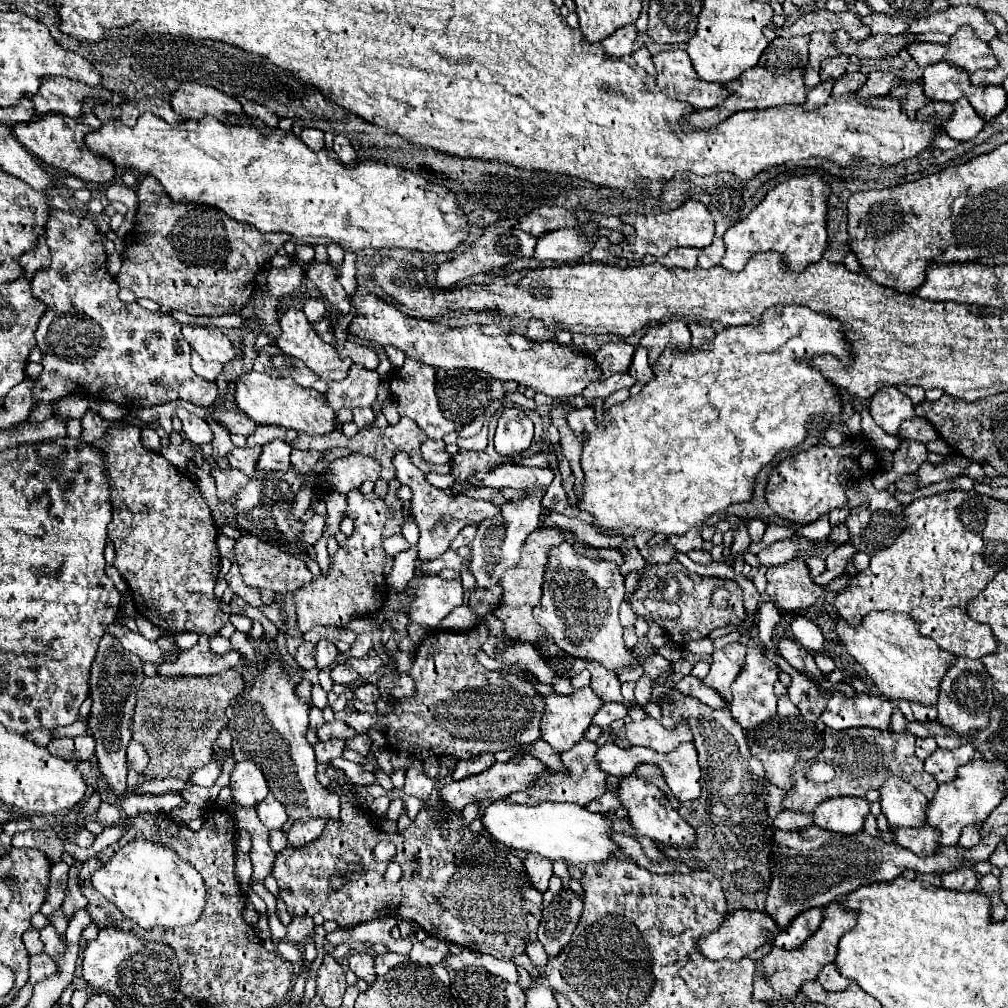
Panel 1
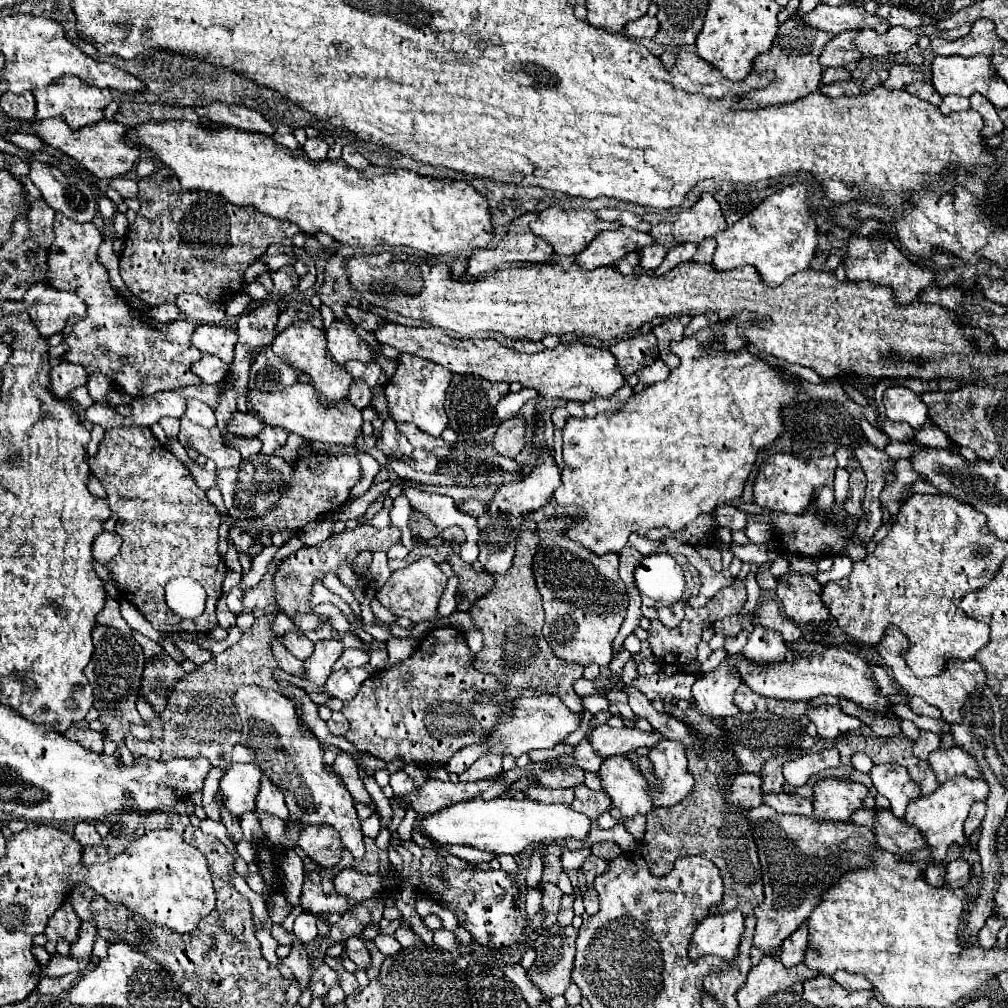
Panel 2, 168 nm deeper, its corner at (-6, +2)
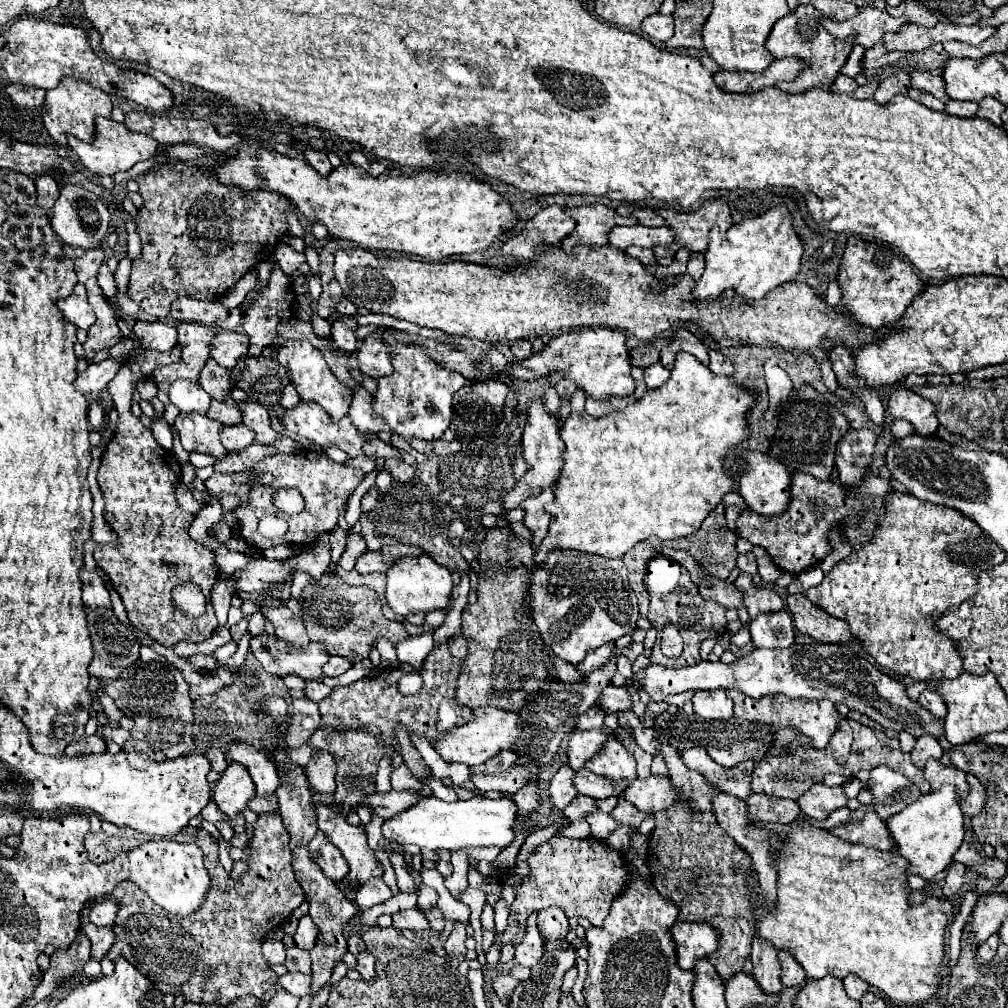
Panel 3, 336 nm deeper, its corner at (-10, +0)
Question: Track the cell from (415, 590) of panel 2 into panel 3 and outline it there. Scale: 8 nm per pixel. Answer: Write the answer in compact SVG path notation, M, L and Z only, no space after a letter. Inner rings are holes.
M420 555L420 557L404 557L398 559L388 571L388 587L386 587L386 601L390 605L390 609L400 615L406 617L410 613L430 613L434 609L444 609L448 605L448 597L450 597L450 589L452 589L452 577L450 571L444 565L438 565L432 557L428 555Z

